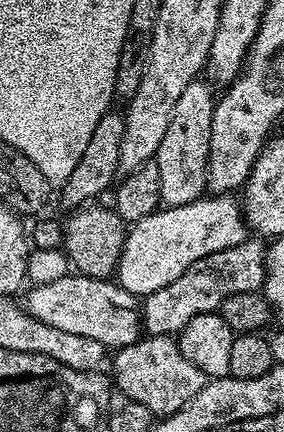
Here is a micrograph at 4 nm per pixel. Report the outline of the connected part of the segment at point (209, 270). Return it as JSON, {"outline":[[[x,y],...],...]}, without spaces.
{"outline":[[[246,238],[239,246],[227,246],[223,250],[215,250],[215,254],[207,254],[207,258],[199,258],[199,262],[191,262],[175,282],[167,282],[163,290],[155,290],[144,297],[141,309],[141,323],[144,331],[151,336],[173,336],[181,332],[195,314],[216,312],[225,298],[233,294],[248,292],[260,293],[265,287],[265,254],[266,245],[260,239]]]}

